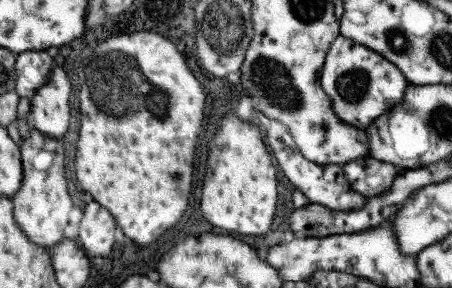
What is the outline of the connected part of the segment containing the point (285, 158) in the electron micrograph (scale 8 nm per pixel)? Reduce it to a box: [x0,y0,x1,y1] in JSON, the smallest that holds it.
[263,119,365,211]

